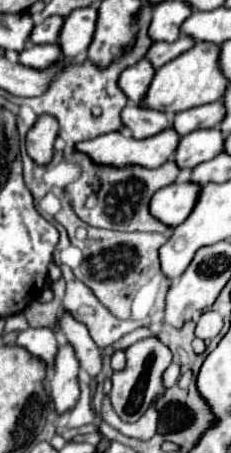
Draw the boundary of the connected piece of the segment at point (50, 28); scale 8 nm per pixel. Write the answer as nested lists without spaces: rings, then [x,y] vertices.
[[[58,16],[46,18],[42,24],[34,26],[34,30],[30,32],[30,42],[32,44],[56,44],[62,22],[64,18],[58,18]]]

